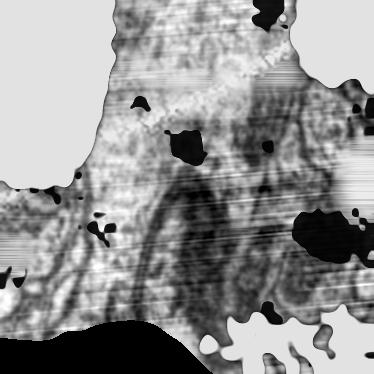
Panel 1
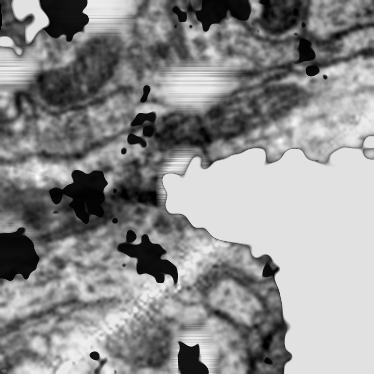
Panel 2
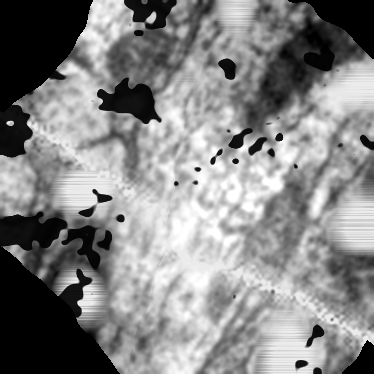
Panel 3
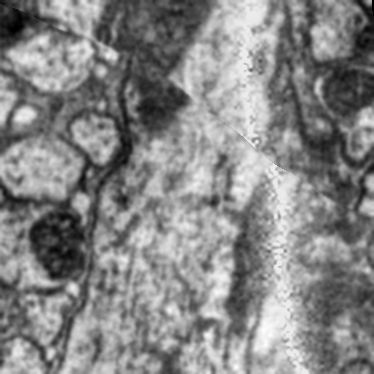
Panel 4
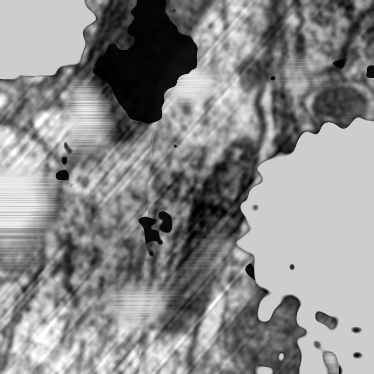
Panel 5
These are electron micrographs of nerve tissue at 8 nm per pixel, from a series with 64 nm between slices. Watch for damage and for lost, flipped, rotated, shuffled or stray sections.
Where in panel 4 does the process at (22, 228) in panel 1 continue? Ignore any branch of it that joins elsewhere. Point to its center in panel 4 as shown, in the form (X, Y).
(40, 316)

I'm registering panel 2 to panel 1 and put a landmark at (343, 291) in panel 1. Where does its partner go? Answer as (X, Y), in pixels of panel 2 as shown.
(60, 44)

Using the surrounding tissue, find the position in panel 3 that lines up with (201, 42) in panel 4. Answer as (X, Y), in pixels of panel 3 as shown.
(128, 297)

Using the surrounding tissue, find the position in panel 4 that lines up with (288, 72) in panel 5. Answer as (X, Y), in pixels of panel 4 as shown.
(295, 61)

